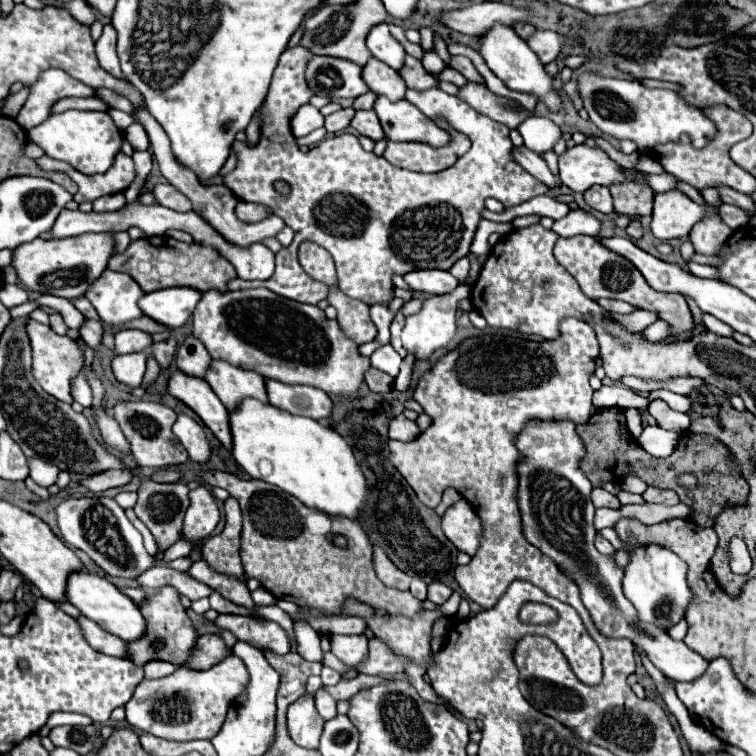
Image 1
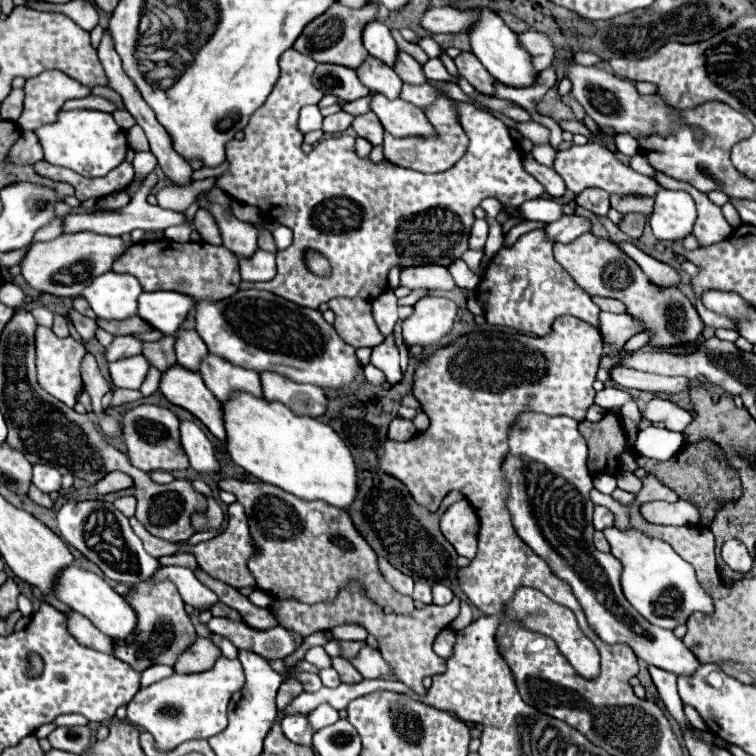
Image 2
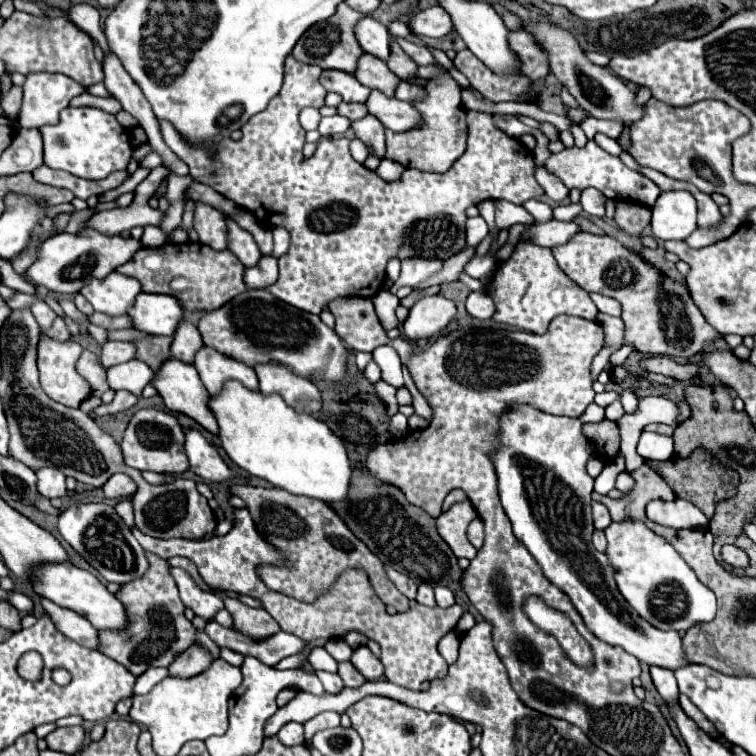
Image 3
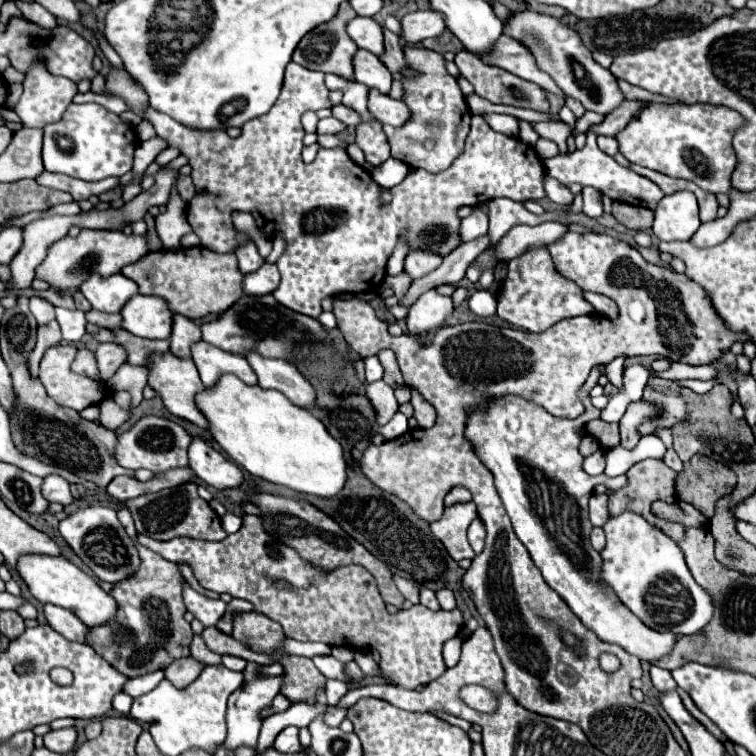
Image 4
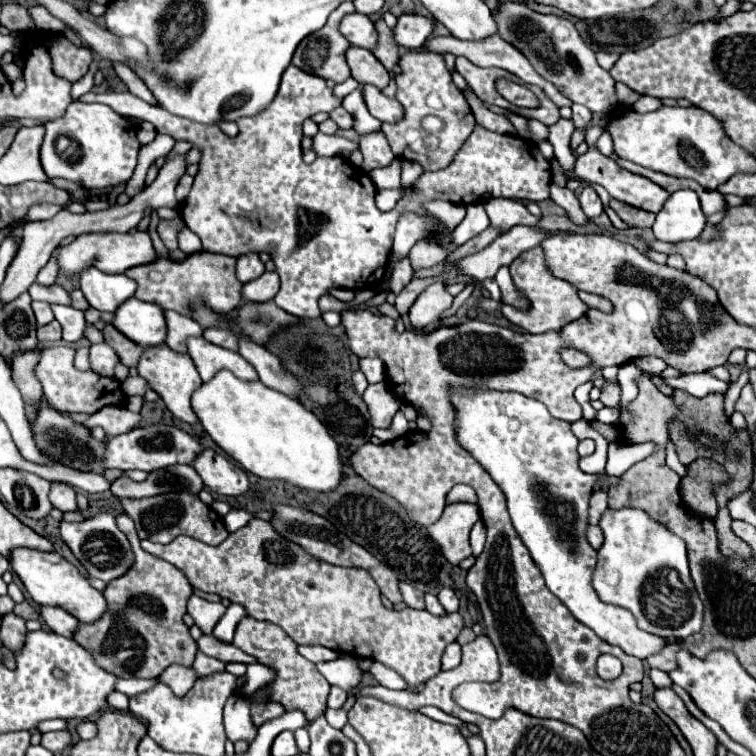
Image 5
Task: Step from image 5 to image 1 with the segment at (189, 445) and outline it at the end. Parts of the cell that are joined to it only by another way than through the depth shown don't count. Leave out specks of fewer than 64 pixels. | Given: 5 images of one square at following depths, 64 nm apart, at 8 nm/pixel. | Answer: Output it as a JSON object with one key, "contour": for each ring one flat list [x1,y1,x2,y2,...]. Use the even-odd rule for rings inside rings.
{"contour":[[118,402,108,410,120,424,126,440,130,442,130,452,140,468,164,468,184,464,188,460,188,452,176,440,172,432,172,424,176,422,176,412,164,404,156,402]]}

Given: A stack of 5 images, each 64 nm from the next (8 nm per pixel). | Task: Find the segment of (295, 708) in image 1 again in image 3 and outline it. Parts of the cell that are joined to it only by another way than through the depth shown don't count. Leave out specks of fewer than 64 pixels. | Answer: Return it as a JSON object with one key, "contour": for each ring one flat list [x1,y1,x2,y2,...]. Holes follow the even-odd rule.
{"contour":[[288,722,286,726,282,726,282,730,278,732,278,740,284,746,298,746,304,744,304,726,296,724,296,722]]}

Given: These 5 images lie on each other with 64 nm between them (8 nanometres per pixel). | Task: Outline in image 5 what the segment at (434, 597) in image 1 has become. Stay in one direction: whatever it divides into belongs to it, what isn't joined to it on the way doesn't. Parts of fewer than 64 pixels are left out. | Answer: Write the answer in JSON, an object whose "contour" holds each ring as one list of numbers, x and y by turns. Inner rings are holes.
{"contour":[[442,588,442,590,438,592,438,600,440,600,440,604,444,606,446,612,458,612,460,602,458,602,458,596,454,594,452,588]]}

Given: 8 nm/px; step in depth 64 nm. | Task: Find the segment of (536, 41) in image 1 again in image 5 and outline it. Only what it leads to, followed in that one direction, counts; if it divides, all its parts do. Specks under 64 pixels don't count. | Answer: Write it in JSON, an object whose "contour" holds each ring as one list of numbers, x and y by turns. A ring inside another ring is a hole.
{"contour":[[496,34,496,36,488,36,488,40,478,40,478,42,476,42,476,40,466,42,466,40,460,40,460,38,454,38,454,36,432,36,432,38,428,40,428,44,426,44,424,50,436,52,436,54,446,54,446,52,450,52,450,54,454,54,454,56,464,56,464,58,468,58,472,64,476,64,476,66,480,66,480,68,496,66,496,68,508,70,510,74,516,74,522,82,540,86,540,88,546,92,546,96,548,96,556,106,560,106,560,108,562,108,562,106,572,106,572,102,570,102,564,94,560,94,560,90,556,90,548,80,544,80,540,74,536,74,536,72,532,70,532,66,530,66,530,62,526,60,524,54,520,54,512,44,508,44,506,40,502,40,498,34]]}

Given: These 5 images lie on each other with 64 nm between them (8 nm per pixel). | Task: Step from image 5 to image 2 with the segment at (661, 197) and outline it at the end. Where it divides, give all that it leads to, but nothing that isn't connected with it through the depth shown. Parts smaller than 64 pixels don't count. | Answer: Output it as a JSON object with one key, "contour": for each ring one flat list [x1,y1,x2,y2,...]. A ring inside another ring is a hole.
{"contour":[[588,142,584,146,570,146,568,150,556,152,554,158,554,166,552,166,564,180,566,188,574,194,580,194,582,190,594,186,594,188,602,188,608,194,634,194,634,196,648,196,654,198,656,192,660,190,660,186,650,178,650,176,642,176,638,172,634,172,630,166,626,166,624,162,620,162,610,150,606,150,604,146,596,144,596,142]]}

